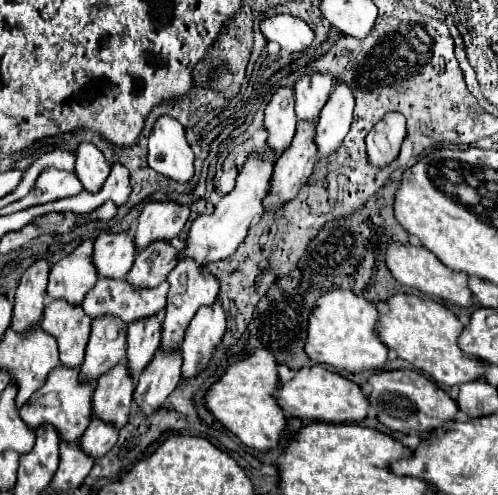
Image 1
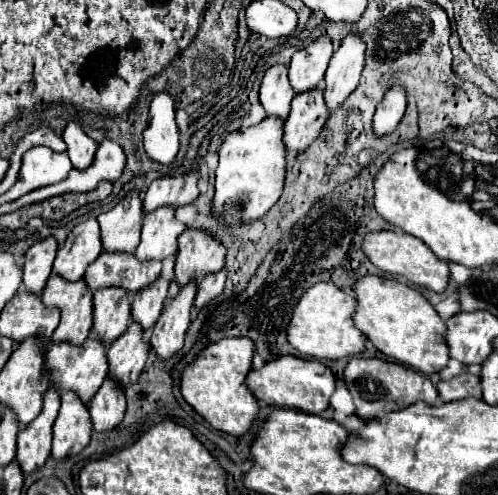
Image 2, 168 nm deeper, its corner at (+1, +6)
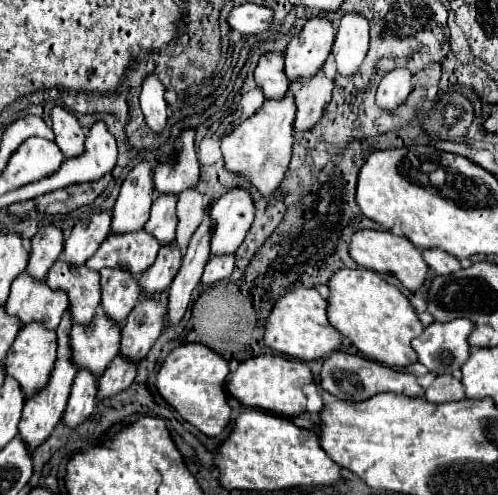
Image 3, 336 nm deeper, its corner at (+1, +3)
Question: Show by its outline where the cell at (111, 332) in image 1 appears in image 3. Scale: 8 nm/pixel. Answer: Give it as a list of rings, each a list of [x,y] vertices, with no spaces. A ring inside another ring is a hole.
[[[101,269],[101,307],[109,319],[123,323],[139,301],[139,285],[125,269]]]

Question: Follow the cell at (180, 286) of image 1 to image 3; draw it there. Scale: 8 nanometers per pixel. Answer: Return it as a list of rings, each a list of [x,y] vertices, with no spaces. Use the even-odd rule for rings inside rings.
[[[233,189],[211,207],[211,255],[233,255],[243,243],[255,215],[247,191]]]

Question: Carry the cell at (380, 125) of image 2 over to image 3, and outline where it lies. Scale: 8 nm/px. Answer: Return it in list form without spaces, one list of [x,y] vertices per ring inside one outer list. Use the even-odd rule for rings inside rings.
[[[395,69],[387,73],[377,89],[377,105],[383,111],[399,109],[411,93],[411,79],[413,75],[407,73],[407,69]]]

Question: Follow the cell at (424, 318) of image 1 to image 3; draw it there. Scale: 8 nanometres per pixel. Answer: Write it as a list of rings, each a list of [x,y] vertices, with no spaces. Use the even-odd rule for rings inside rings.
[[[339,269],[327,285],[331,289],[327,317],[331,325],[335,325],[341,335],[349,337],[359,351],[387,367],[403,369],[417,363],[417,353],[411,347],[411,341],[419,337],[425,327],[409,299],[395,285],[383,281],[369,269]]]

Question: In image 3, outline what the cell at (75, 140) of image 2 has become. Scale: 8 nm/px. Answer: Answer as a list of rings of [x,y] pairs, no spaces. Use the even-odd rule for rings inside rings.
[[[53,107],[51,111],[51,121],[53,121],[53,133],[55,133],[55,143],[61,149],[61,153],[71,159],[83,155],[85,147],[85,131],[75,119],[75,115],[67,113],[63,107]]]

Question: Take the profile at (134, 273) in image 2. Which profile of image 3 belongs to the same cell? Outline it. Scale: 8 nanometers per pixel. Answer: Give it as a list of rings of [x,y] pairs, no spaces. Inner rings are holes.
[[[145,231],[125,235],[111,233],[85,265],[93,271],[99,271],[103,267],[115,267],[127,269],[131,275],[141,275],[153,265],[157,251],[159,245]]]

